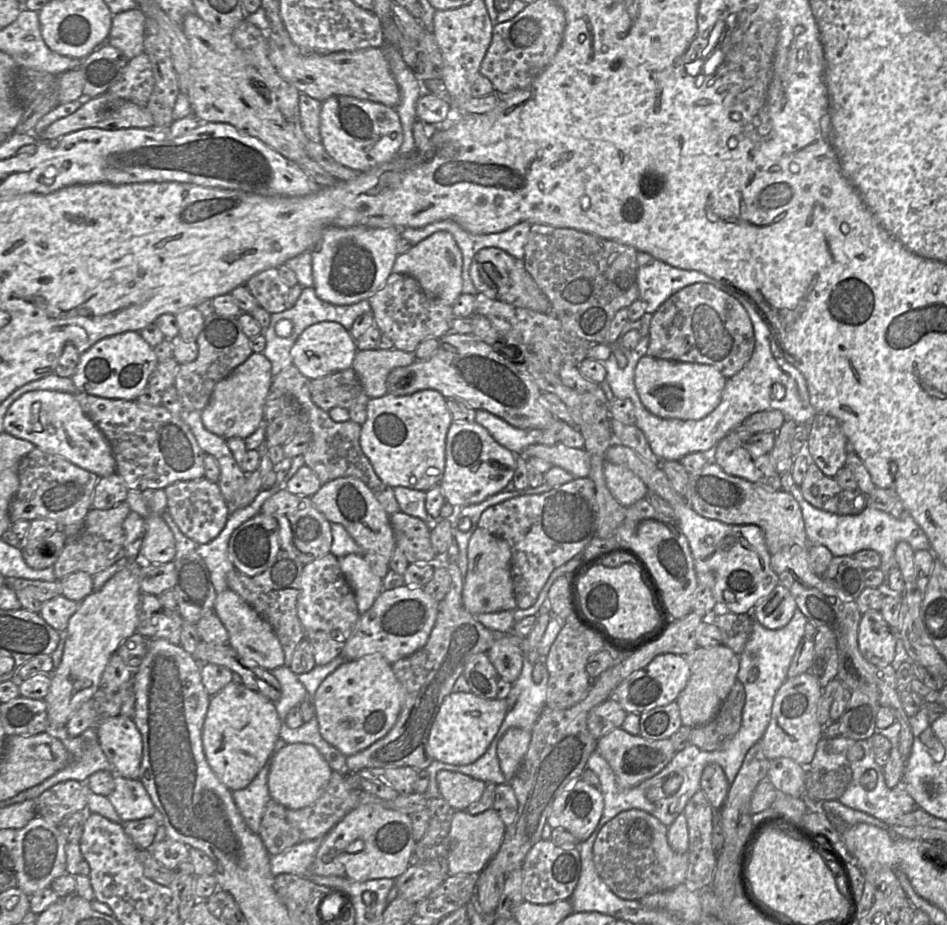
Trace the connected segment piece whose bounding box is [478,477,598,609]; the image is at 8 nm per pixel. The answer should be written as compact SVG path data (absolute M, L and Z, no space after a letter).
M589 477L575 478L551 490L534 495L521 495L490 506L480 516L478 527L501 537L510 546L510 571L517 608L531 607L554 569L581 554L595 537L598 526L598 506L594 483Z

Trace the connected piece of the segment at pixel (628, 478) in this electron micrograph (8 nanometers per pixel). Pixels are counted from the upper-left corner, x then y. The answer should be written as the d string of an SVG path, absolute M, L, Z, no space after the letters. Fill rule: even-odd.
M605 462L604 477L609 491L624 507L633 505L647 495L646 485L625 466Z

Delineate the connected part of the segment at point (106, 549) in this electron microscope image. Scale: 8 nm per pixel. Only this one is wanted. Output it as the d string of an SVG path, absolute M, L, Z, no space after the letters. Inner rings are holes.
M126 501L106 510L91 507L84 519L81 531L75 538L67 540L53 565L56 581L78 571L94 576L115 562L124 559L125 532L123 525L130 511L130 506Z

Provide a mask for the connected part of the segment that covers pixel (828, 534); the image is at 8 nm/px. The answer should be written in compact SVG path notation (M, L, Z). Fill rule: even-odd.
M796 484L789 493L800 506L809 545L823 545L829 549L834 557L852 556L865 549L875 550L881 557L879 569L885 574L885 584L890 569L897 565L895 549L899 542L907 542L914 551L931 549L929 538L912 516L905 519L896 519L890 513L870 506L856 515L838 515L812 506L804 499L800 486Z

